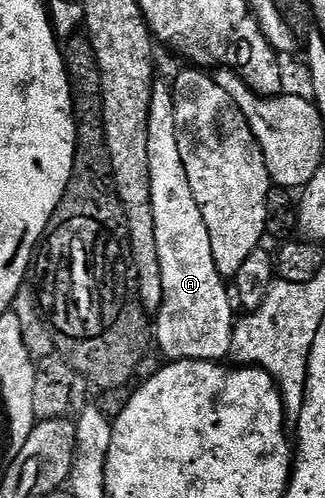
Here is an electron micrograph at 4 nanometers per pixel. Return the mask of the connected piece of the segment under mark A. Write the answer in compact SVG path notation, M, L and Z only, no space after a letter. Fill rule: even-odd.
M160 83L153 84L152 98L150 99L150 115L148 116L148 151L150 153L150 199L152 200L152 206L154 207L154 243L158 243L158 263L162 267L162 307L159 313L154 317L154 341L160 344L162 352L168 356L168 359L172 361L214 361L217 363L223 362L228 357L228 352L232 346L232 330L234 328L234 316L232 317L232 305L234 309L234 301L230 296L230 289L226 286L225 278L221 277L220 272L214 267L214 251L210 251L210 231L206 231L206 223L202 219L202 211L198 211L198 203L194 203L194 191L190 191L190 179L186 179L186 167L182 167L182 155L178 155L178 135L176 134L176 124L174 123L174 99L172 98L171 88L167 84L160 85Z

